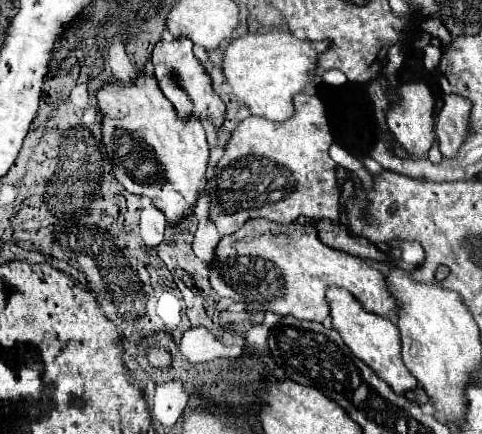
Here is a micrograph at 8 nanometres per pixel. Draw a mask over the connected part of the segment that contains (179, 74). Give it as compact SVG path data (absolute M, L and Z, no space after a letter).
M176 37L174 41L158 41L152 51L154 61L154 75L158 79L158 85L162 93L168 97L168 101L176 107L180 117L186 117L188 113L194 113L196 117L210 117L214 127L222 125L224 119L224 103L218 95L214 95L210 87L210 77L206 75L204 67L192 53L192 41L188 37Z

